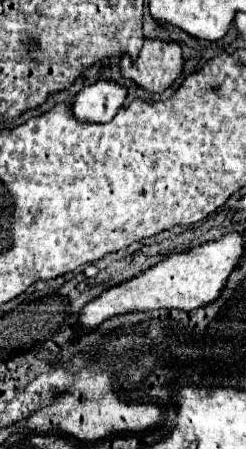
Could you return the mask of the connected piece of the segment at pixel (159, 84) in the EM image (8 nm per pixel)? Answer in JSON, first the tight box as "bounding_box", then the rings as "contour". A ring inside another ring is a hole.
{"bounding_box":[121,40,183,92],"contour":[[[145,40],[139,56],[131,60],[129,56],[121,58],[121,74],[127,80],[133,80],[137,86],[145,88],[147,92],[163,92],[175,84],[183,70],[183,50],[177,42],[161,42],[161,40]]]}

